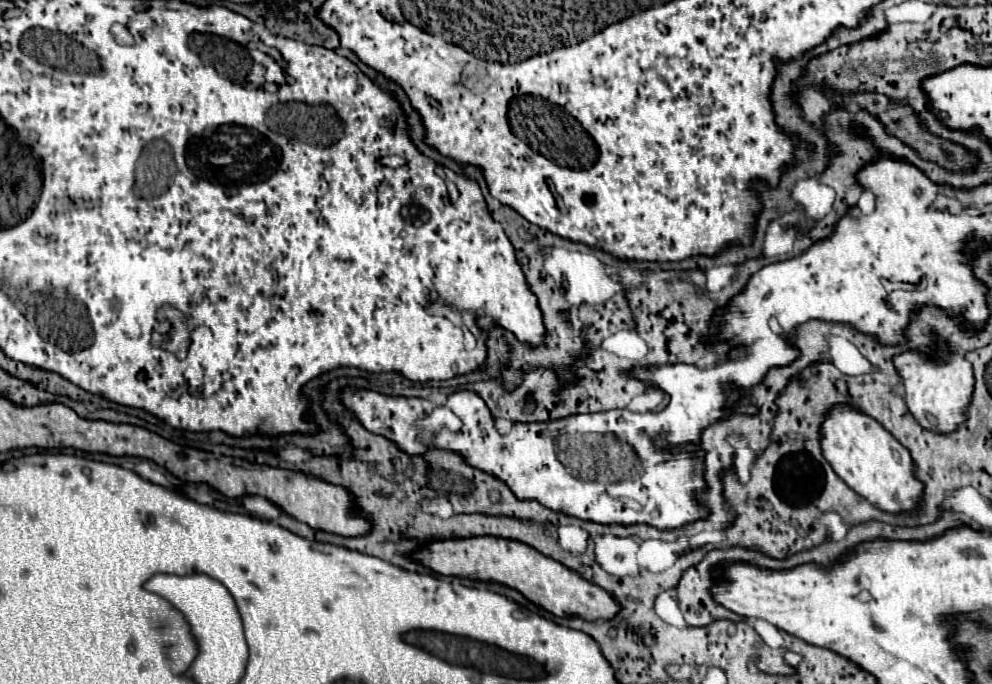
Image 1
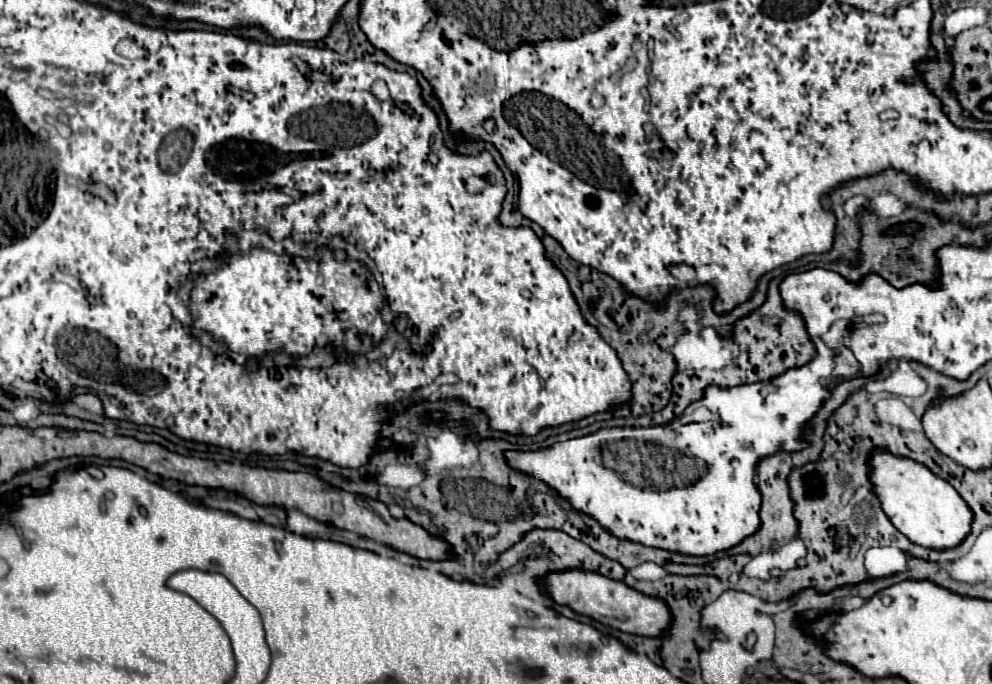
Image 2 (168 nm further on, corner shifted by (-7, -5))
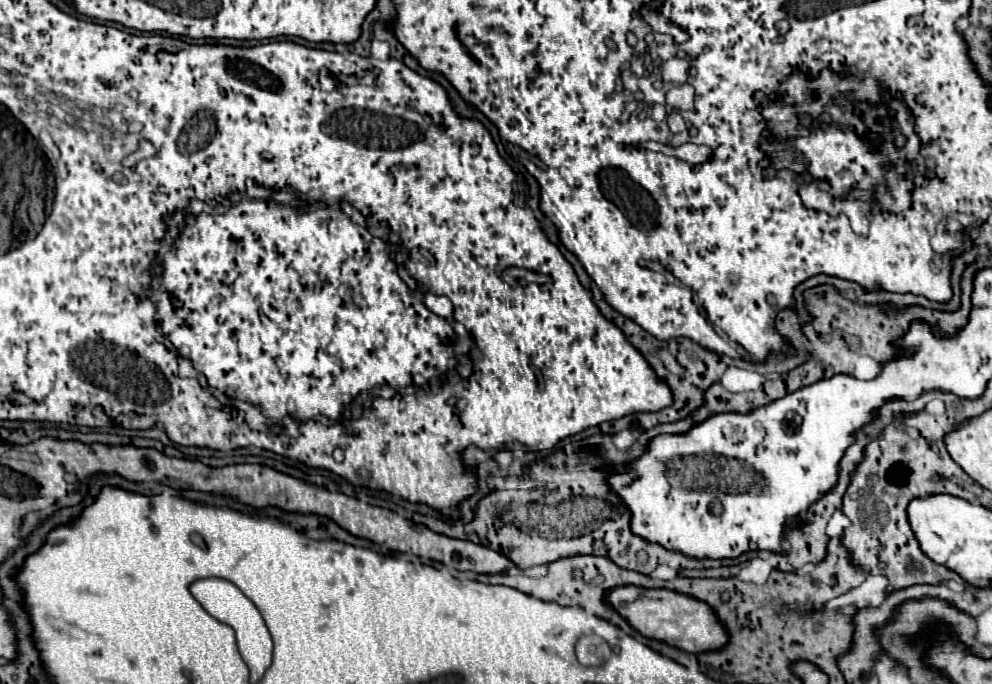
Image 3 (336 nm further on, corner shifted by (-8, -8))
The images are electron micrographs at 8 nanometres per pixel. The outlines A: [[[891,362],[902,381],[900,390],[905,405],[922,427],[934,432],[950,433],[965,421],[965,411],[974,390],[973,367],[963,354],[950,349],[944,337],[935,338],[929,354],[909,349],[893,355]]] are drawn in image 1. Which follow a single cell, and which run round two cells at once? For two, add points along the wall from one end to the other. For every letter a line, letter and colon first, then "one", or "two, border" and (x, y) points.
A: one

